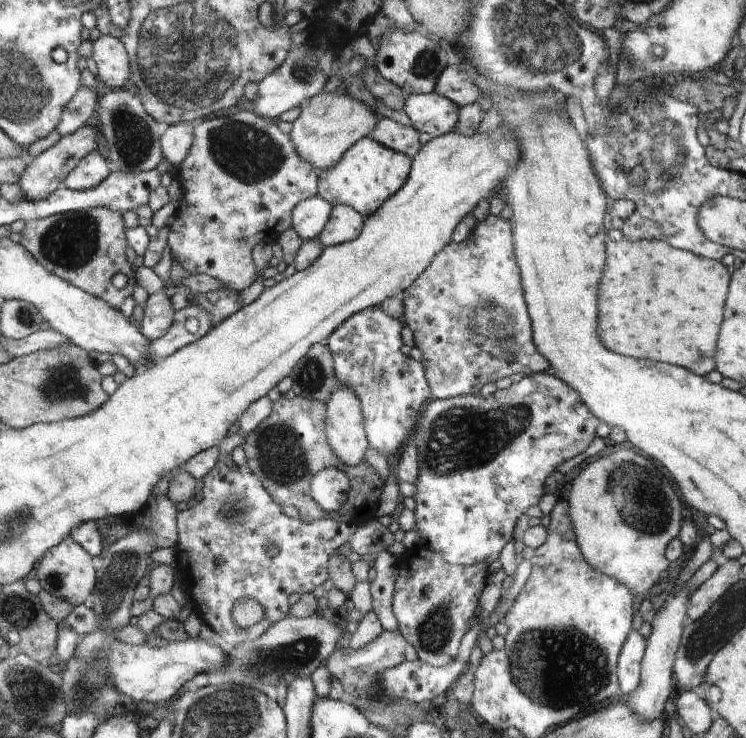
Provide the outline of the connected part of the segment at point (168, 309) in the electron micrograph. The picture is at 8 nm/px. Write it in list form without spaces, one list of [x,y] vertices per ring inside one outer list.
[[[164,288],[160,292],[152,293],[146,300],[140,321],[140,331],[149,341],[160,339],[172,326],[175,318],[176,311]]]

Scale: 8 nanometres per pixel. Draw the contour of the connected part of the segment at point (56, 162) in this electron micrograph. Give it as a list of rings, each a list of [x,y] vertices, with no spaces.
[[[84,125],[76,132],[63,136],[56,146],[43,152],[34,162],[29,163],[28,170],[24,173],[22,182],[20,182],[24,196],[32,200],[40,200],[53,195],[64,184],[64,180],[77,167],[77,164],[92,150],[96,150],[96,140],[98,140],[96,130],[90,125]]]

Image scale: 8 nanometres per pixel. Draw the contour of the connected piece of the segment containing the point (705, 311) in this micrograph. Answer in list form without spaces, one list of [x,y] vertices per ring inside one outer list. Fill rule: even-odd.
[[[624,238],[620,241],[610,241],[608,250],[610,250],[610,268],[606,268],[606,284],[602,284],[602,340],[606,340],[605,347],[612,352],[618,352],[619,355],[624,354],[624,356],[632,356],[632,358],[648,358],[648,360],[656,358],[660,362],[678,364],[678,366],[697,373],[699,377],[704,377],[711,370],[714,370],[716,368],[718,332],[720,332],[720,325],[722,324],[722,308],[724,308],[728,286],[730,286],[728,270],[714,259],[700,258],[700,256],[684,249],[674,248],[673,245],[664,240],[652,239],[648,241],[640,239],[631,241]]]

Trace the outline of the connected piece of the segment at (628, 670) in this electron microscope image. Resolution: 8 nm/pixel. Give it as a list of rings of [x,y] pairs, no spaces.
[[[634,631],[626,639],[625,647],[621,648],[618,680],[622,697],[628,696],[641,684],[641,662],[646,647],[646,640],[638,634],[638,631]]]

